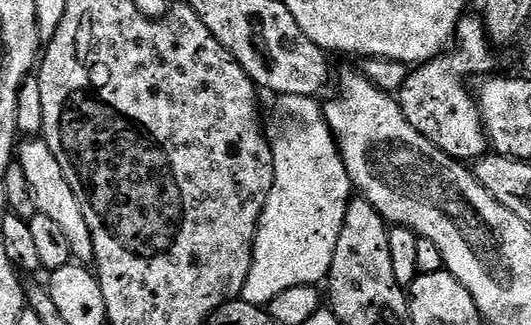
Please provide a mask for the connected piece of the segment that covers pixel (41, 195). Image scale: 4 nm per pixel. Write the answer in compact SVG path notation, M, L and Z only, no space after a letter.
M35 136L23 140L17 146L17 161L29 180L29 188L33 188L33 200L39 213L49 216L61 228L61 232L69 239L71 257L76 263L91 264L95 260L93 236L89 232L89 224L85 224L85 216L81 212L81 204L77 196L69 188L69 180L65 180L65 172L61 172L61 164L57 164L57 156L49 152L49 144L42 137Z

